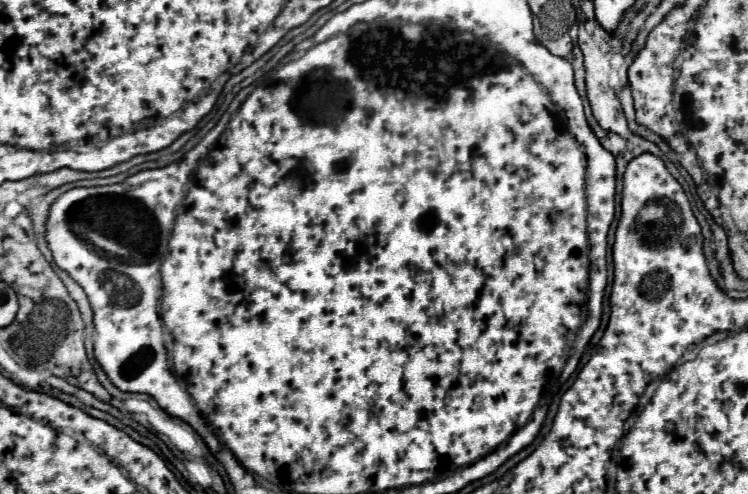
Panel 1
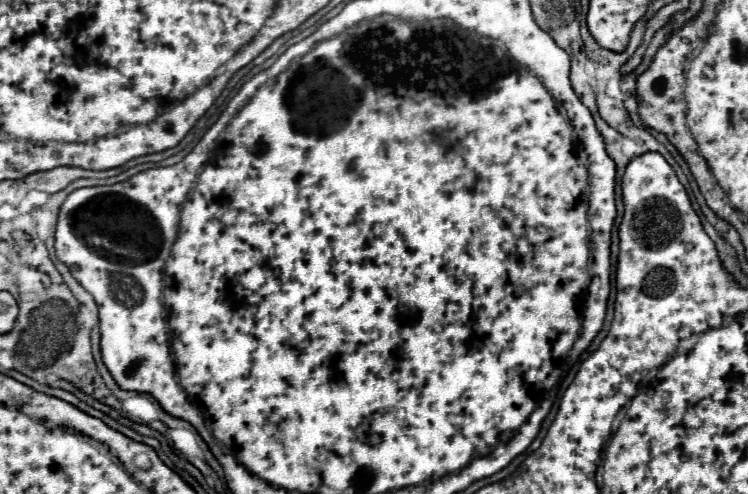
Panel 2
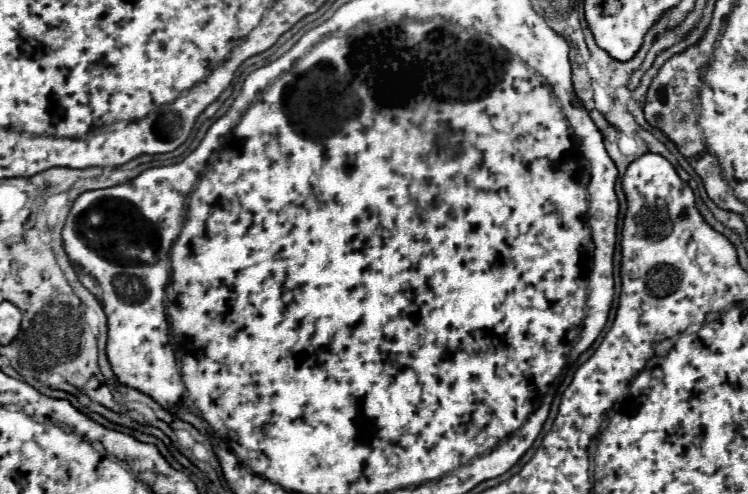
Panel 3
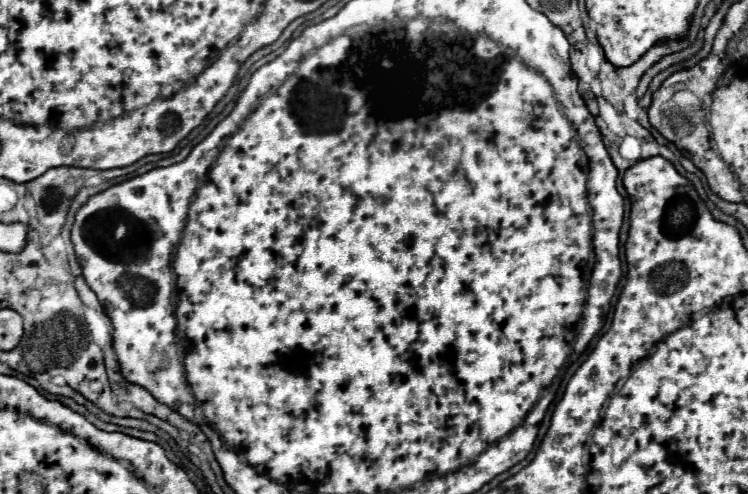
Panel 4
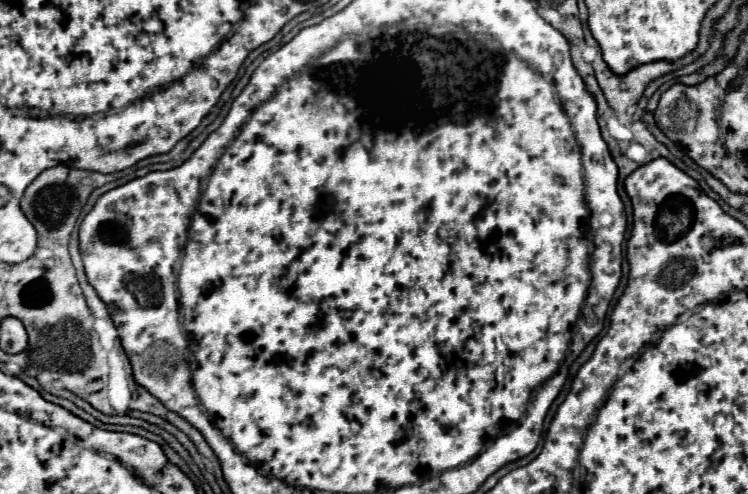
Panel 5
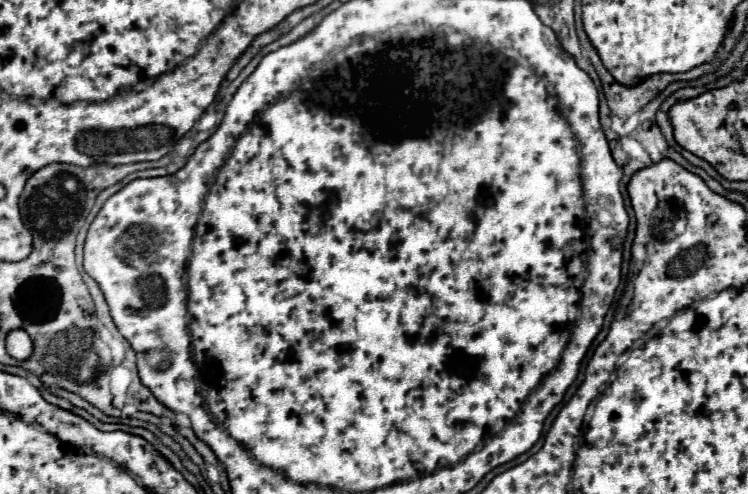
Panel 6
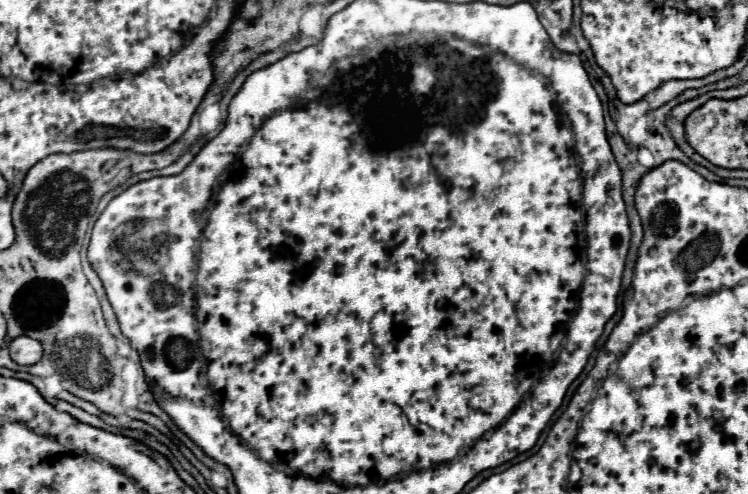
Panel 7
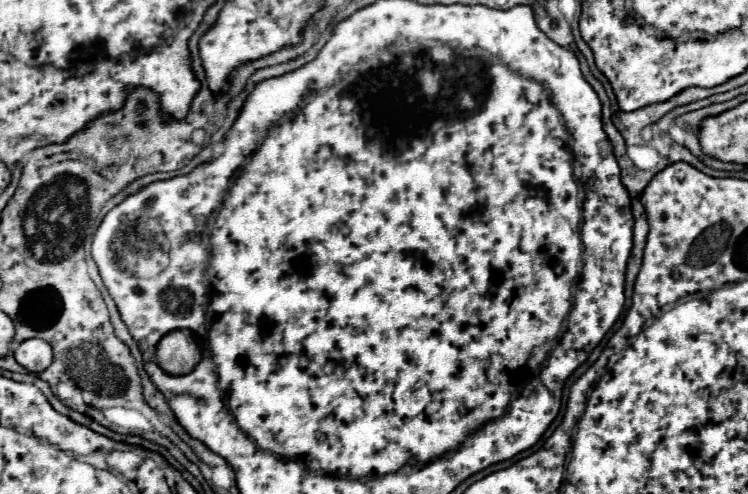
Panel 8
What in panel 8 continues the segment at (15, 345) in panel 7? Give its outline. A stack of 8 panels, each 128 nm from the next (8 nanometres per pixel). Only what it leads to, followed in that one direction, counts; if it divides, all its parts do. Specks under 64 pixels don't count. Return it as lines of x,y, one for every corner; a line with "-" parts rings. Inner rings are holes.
32,338
32,340
24,340
22,344
18,344
18,348
14,350
16,362
20,366
24,366
28,372
44,372
50,364
52,364
52,346
46,340
40,338

